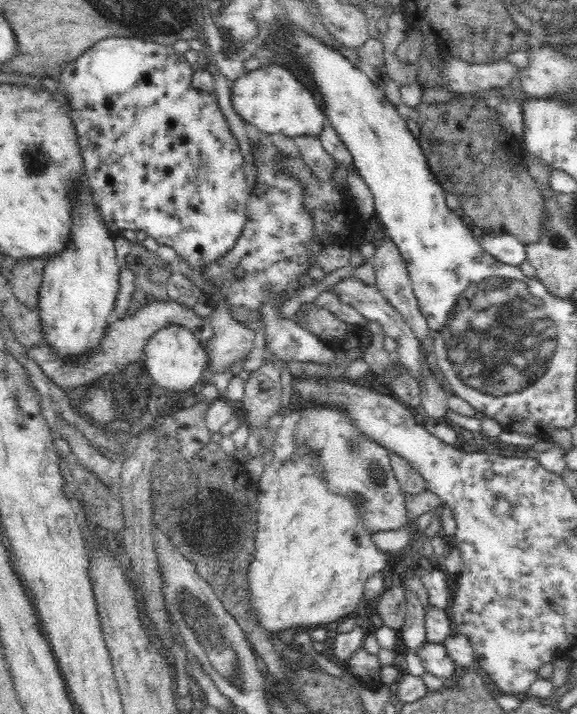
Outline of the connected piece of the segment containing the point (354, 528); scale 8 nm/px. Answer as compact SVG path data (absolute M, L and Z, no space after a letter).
M292 411L276 422L274 456L264 466L258 484L260 504L256 554L248 566L248 587L258 623L274 635L285 628L340 622L344 616L351 616L362 601L366 582L387 566L389 558L374 545L370 531L364 527L358 505L350 497L330 492L324 471L303 460L303 451L297 453L294 430L300 418L301 411Z

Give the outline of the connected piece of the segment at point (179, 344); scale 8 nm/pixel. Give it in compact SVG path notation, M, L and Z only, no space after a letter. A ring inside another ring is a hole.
M168 325L150 338L145 345L142 359L151 378L158 386L168 391L185 392L192 389L207 368L207 354L205 348L196 336L182 325Z

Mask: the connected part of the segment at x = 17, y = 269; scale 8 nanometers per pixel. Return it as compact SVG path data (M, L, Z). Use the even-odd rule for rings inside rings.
M41 257L16 260L8 279L18 301L30 308L39 306L38 290L42 284L43 270L47 259Z

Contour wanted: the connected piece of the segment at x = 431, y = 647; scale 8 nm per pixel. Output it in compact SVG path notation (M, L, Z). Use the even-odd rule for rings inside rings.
M426 641L417 650L417 653L427 672L438 676L444 680L446 684L450 684L454 681L455 662L442 643L436 644Z

